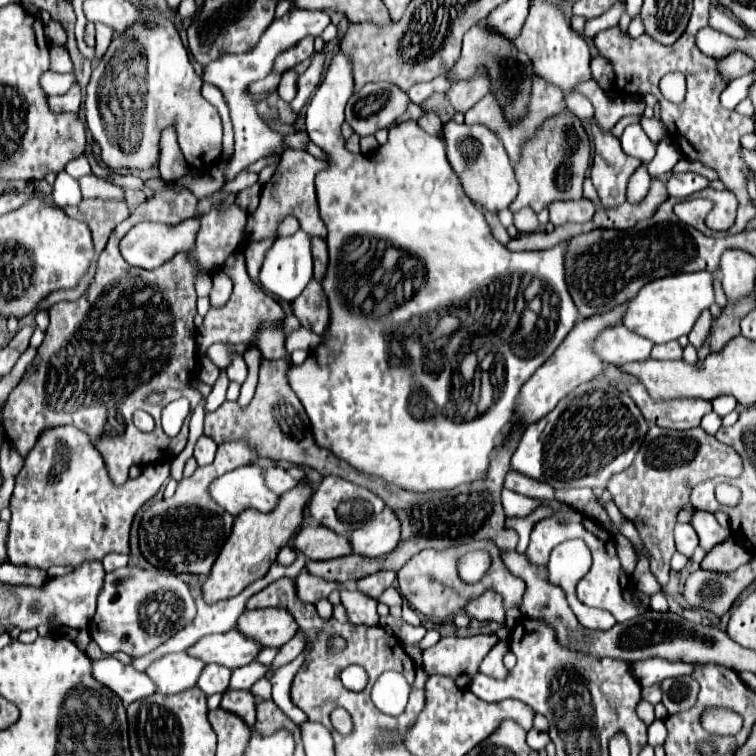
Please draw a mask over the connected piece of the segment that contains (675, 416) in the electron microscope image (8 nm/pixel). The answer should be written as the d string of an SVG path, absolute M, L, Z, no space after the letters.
M630 384L628 394L638 404L642 416L648 424L664 426L672 430L688 430L700 426L700 420L704 414L712 410L712 404L706 400L690 400L690 398L678 398L678 400L654 400L642 388L642 384Z

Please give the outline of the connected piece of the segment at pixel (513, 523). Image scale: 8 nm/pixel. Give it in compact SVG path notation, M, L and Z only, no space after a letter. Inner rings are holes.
M538 508L536 512L532 512L528 518L506 518L505 527L512 528L516 534L518 534L518 546L516 546L516 552L524 554L526 548L528 548L528 540L530 540L530 532L536 524L538 518L542 516L550 516L552 508Z

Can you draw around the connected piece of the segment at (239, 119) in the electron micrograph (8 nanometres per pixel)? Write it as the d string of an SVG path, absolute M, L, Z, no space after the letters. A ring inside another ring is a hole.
M290 8L288 14L284 14L280 20L274 20L266 32L262 34L262 38L258 40L258 44L254 48L250 48L248 52L242 54L222 54L218 60L210 62L208 66L204 66L202 72L202 80L220 88L224 102L230 108L230 118L234 124L234 156L232 160L226 160L224 164L224 178L232 180L236 178L238 172L242 172L248 164L256 162L258 158L264 158L268 152L284 152L282 146L282 134L272 132L264 120L258 116L256 112L256 102L252 98L252 94L248 92L248 86L256 80L262 80L270 74L272 64L276 60L276 56L284 50L288 50L290 46L298 44L304 36L320 36L324 32L324 28L330 24L330 16L324 10L300 10L300 8Z

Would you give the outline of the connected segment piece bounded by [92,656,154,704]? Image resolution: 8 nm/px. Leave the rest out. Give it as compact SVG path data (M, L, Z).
M114 656L92 660L92 676L102 686L116 692L124 704L154 694L154 682L144 672L118 662Z

